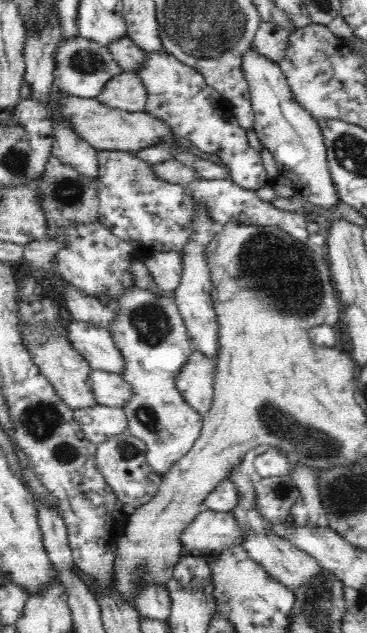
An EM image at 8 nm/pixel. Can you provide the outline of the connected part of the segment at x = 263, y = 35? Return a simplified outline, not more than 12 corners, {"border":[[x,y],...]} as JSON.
{"border":[[262,21],[252,49],[280,63],[290,35],[284,27]]}

